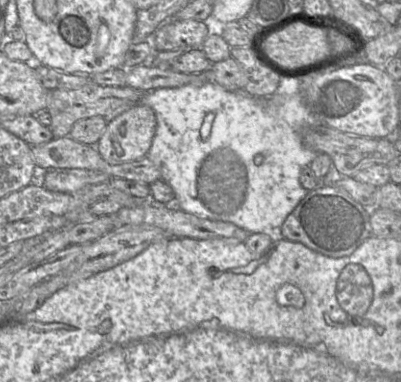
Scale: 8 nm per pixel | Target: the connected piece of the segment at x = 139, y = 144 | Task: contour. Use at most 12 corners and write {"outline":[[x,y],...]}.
{"outline":[[138,102],[107,123],[95,147],[111,165],[148,154],[154,111]]}

